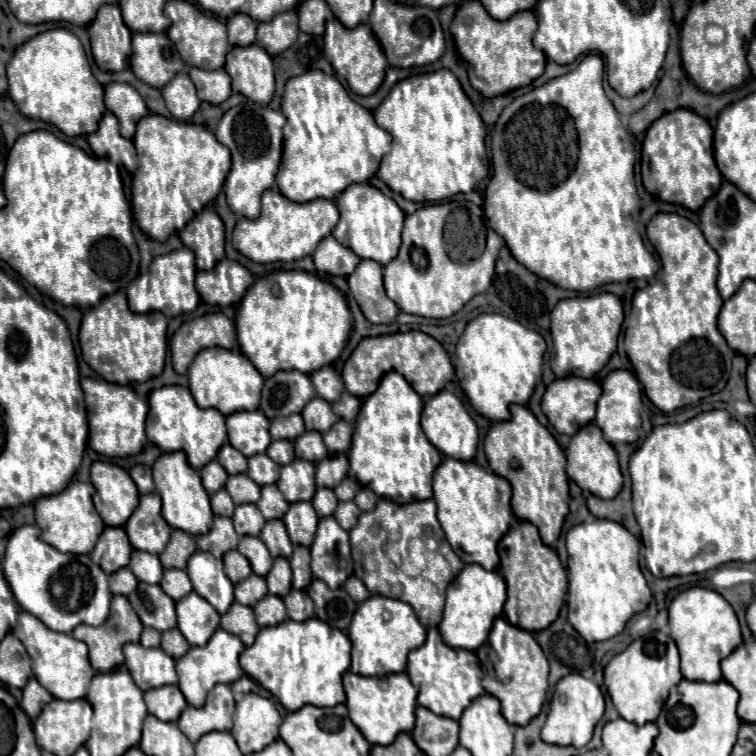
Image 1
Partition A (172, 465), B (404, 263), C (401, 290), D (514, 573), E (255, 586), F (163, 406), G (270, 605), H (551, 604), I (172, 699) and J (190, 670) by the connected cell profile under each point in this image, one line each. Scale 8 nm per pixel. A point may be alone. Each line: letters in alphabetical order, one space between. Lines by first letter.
A
B C
D H
E
F
G
I
J

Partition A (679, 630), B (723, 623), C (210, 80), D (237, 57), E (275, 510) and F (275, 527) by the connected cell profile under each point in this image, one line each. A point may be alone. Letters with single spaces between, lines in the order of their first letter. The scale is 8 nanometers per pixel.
A B
C
D
E
F

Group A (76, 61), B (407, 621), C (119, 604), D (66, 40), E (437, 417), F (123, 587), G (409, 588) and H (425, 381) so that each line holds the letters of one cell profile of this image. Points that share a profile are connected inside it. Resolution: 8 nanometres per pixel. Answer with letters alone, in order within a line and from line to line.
A D
B
C
E
F
G
H

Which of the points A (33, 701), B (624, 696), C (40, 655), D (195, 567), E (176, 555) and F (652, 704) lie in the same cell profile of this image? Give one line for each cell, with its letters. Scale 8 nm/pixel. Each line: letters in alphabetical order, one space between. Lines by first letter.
A
B F
C
D
E

